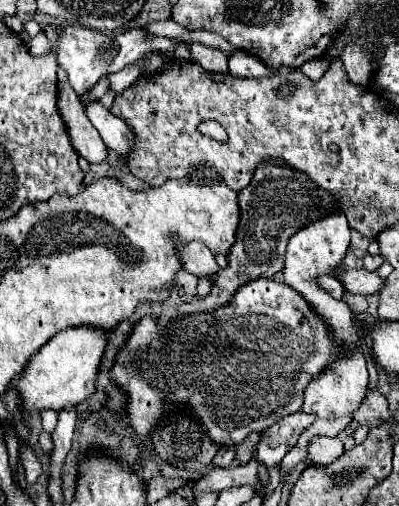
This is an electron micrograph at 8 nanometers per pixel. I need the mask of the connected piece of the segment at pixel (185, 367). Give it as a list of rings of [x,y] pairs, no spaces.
[[[257,278],[239,288],[227,306],[213,312],[185,316],[171,324],[159,324],[151,316],[141,318],[113,366],[113,380],[125,388],[129,396],[127,412],[139,440],[151,444],[151,428],[165,420],[167,412],[185,406],[203,422],[203,428],[219,446],[241,444],[251,432],[263,432],[277,420],[297,412],[303,404],[303,390],[331,360],[335,360],[335,344],[321,320],[311,312],[311,326],[299,312],[305,300],[287,284],[269,278]]]

